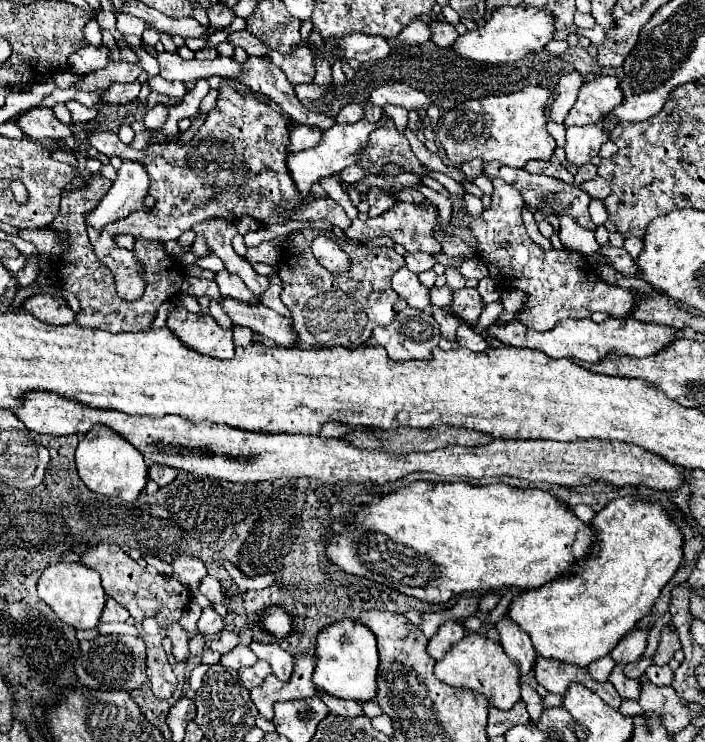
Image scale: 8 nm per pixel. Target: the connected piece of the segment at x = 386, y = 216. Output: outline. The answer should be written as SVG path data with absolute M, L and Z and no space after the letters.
M398 200L394 208L390 208L388 212L384 212L384 214L378 216L378 218L368 218L366 222L362 222L360 218L354 218L352 224L350 224L350 228L344 230L344 234L346 234L348 238L356 238L356 240L362 240L362 242L372 240L372 238L378 238L378 236L384 234L384 236L390 236L396 244L402 244L408 252L438 254L442 246L440 246L440 242L436 240L434 232L440 230L440 232L444 232L444 234L452 234L452 232L444 230L442 224L438 224L438 216L440 216L440 212L438 212L436 204L432 204L430 200L424 200L424 202L420 202L420 204L410 204L410 202Z

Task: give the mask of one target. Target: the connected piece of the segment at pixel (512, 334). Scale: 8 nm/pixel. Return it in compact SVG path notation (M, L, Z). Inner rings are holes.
M608 318L602 324L586 320L562 320L556 328L548 332L534 332L516 320L508 322L506 326L490 326L486 334L494 334L500 338L506 346L516 348L532 348L546 352L554 358L578 358L586 362L594 362L604 358L606 354L622 354L622 356L654 356L662 350L666 350L674 342L674 334L678 330L672 326L662 326L654 322L638 322L634 318Z

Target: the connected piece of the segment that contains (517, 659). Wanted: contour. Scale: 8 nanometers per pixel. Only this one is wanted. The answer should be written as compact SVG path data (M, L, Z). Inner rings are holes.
M504 616L496 624L496 630L500 632L502 648L508 654L510 662L520 668L520 676L526 676L536 664L536 652L532 648L530 638L526 638L526 634L522 634L522 630L518 630L518 624L510 622L508 616Z

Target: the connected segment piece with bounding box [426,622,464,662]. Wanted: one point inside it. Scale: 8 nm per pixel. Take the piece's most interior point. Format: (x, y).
(451, 632)

